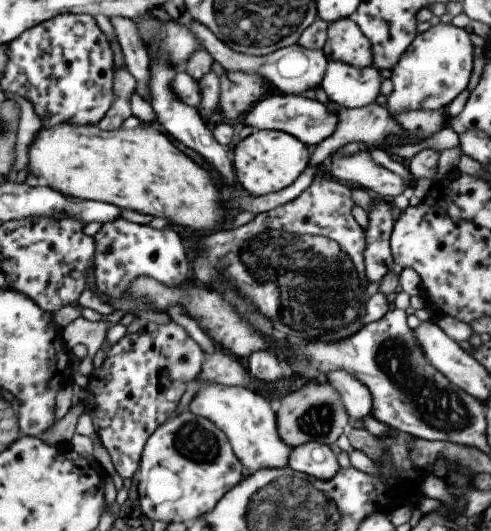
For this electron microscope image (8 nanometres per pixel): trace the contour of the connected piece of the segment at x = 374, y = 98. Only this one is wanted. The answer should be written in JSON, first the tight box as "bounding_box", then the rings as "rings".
{"bounding_box":[320,61,383,109],"rings":[[[330,61],[327,64],[327,69],[320,88],[326,92],[330,101],[336,102],[336,104],[340,104],[346,108],[353,109],[382,101],[380,85],[383,80],[380,71],[376,67],[358,68],[343,63],[342,61]]]}

